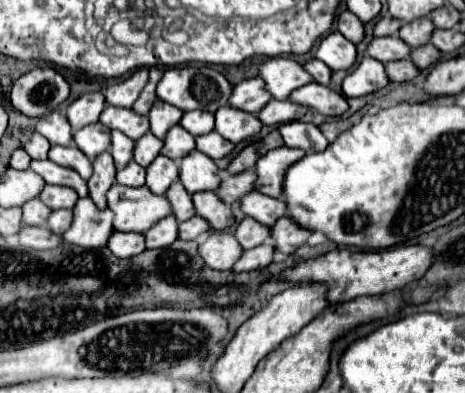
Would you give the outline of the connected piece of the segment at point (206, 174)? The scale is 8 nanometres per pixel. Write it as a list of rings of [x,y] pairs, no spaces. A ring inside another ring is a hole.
[[[193,151],[179,161],[179,179],[189,193],[197,191],[217,191],[221,177],[215,161],[211,161],[201,151]]]

